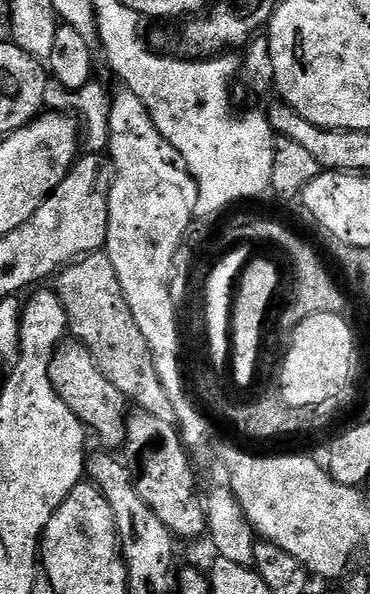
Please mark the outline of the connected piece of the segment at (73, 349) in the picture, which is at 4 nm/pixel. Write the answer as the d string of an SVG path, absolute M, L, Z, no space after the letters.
M67 338L55 349L53 358L49 362L49 382L53 382L53 390L69 406L73 414L83 423L88 433L93 434L100 440L102 447L107 450L122 449L127 440L127 418L129 412L129 401L126 396L113 386L101 374L97 362L93 362L93 354L84 344L74 338Z

